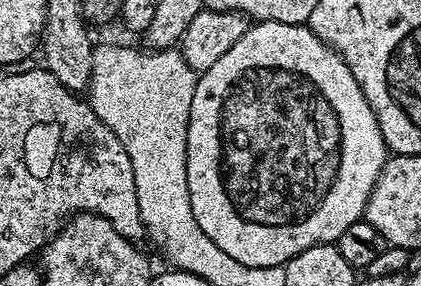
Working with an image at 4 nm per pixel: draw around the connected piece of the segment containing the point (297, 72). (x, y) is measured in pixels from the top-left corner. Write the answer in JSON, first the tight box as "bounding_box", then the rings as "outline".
{"bounding_box":[186,21,388,268],"outline":[[[255,21],[253,25],[246,29],[244,36],[240,36],[240,40],[236,40],[236,44],[232,44],[232,48],[228,48],[228,52],[224,52],[224,56],[220,56],[220,60],[216,60],[216,64],[212,64],[212,68],[201,71],[198,83],[196,84],[196,96],[192,96],[192,112],[188,120],[188,140],[186,141],[188,196],[192,200],[192,216],[196,216],[196,224],[200,224],[200,228],[204,228],[204,236],[208,236],[208,240],[212,240],[212,244],[216,244],[216,248],[221,248],[222,251],[228,252],[228,256],[240,260],[240,264],[248,264],[252,268],[285,266],[287,262],[290,262],[296,255],[300,252],[304,252],[308,248],[337,243],[338,237],[342,235],[346,229],[352,228],[352,224],[359,222],[363,215],[365,215],[366,205],[372,196],[372,188],[376,184],[376,180],[382,175],[382,169],[384,168],[387,157],[388,151],[384,144],[384,136],[380,132],[380,124],[376,120],[376,116],[372,112],[372,108],[368,104],[368,100],[360,88],[360,84],[356,84],[356,76],[352,76],[348,64],[335,50],[325,46],[325,44],[310,31],[309,25],[303,24],[297,26],[296,24]]]}

